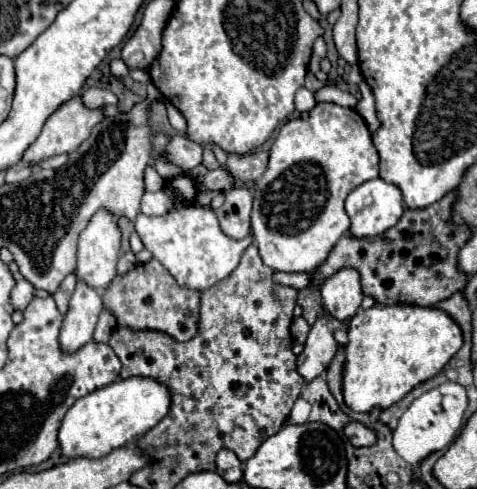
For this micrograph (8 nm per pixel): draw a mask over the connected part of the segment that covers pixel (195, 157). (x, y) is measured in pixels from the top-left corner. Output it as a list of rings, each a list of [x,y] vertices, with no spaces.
[[[176,135],[174,139],[170,139],[166,147],[166,155],[186,171],[202,163],[202,145],[194,143],[184,135]]]

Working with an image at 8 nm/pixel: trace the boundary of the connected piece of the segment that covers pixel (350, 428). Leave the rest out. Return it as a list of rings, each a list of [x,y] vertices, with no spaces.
[[[350,421],[344,427],[344,433],[354,447],[368,447],[368,445],[372,445],[372,441],[376,441],[376,433],[372,433],[370,427],[366,427],[358,421]]]

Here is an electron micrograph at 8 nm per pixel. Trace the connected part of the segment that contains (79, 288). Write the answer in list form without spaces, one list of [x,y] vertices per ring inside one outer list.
[[[78,281],[60,329],[60,345],[64,351],[76,351],[92,339],[102,307],[104,303],[100,293],[90,285],[84,285],[84,281]]]

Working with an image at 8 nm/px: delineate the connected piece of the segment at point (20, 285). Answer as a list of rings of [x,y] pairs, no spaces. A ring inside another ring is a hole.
[[[18,281],[16,287],[12,289],[12,295],[10,295],[12,307],[24,311],[28,307],[28,303],[34,299],[34,291],[36,289],[34,289],[34,285],[30,281]]]

